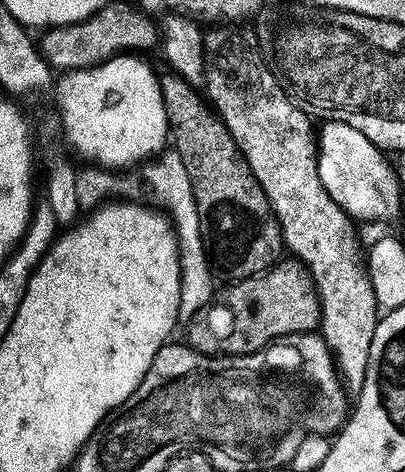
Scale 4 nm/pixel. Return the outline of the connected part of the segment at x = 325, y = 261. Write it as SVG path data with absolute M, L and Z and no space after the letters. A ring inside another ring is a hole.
M229 26L212 28L215 29L207 30L203 35L206 56L203 88L206 99L229 130L234 144L246 158L250 172L269 198L283 234L284 247L289 252L291 250L296 255L294 257L307 267L308 275L314 281L319 295L319 332L334 353L342 379L358 390L364 382L369 343L372 342L372 332L378 324L379 307L363 261L363 250L361 252L355 236L354 221L323 185L319 174L318 141L316 133L311 130L313 122L310 115L295 104L280 86L279 80L272 74L267 61L249 36L247 38L235 33Z

